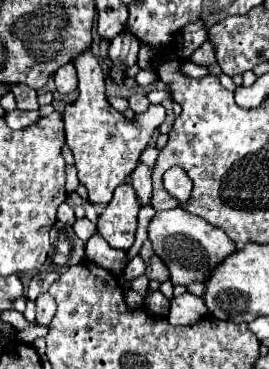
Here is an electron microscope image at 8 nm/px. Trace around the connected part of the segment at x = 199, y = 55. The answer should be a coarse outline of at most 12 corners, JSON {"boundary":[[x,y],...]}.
{"boundary":[[205,43],[191,55],[197,65],[215,63],[213,43]]}

